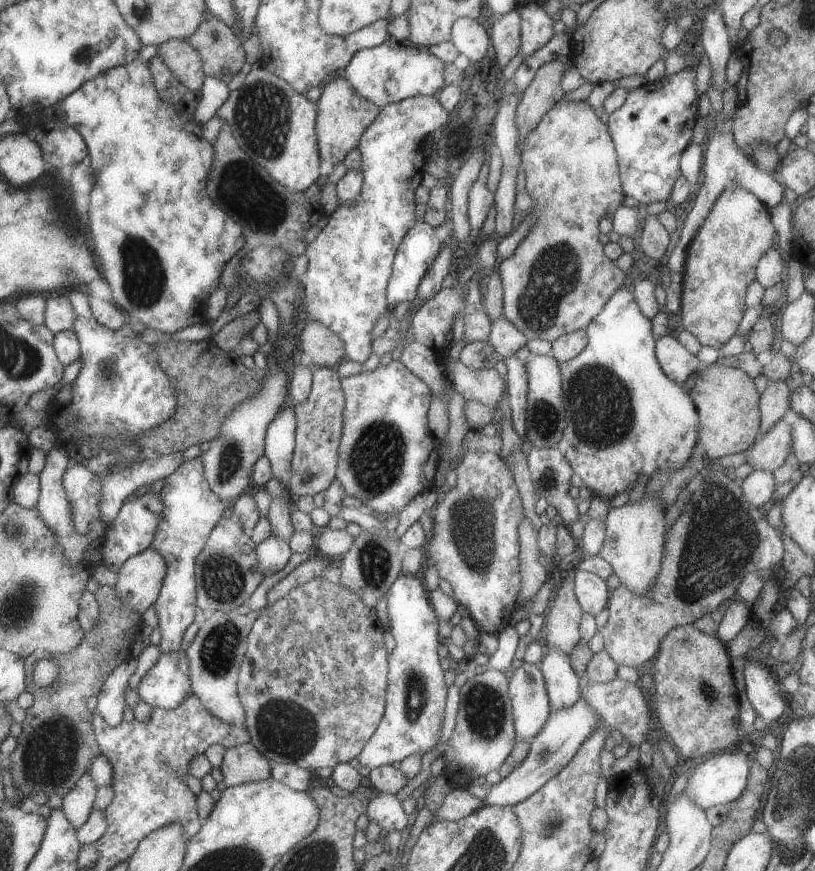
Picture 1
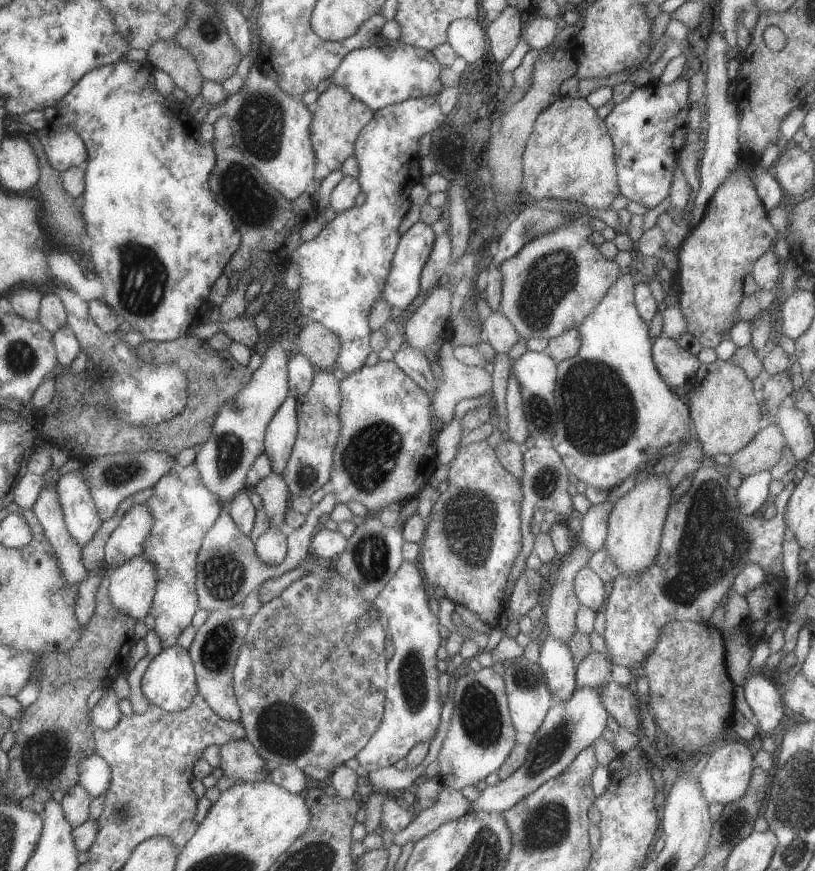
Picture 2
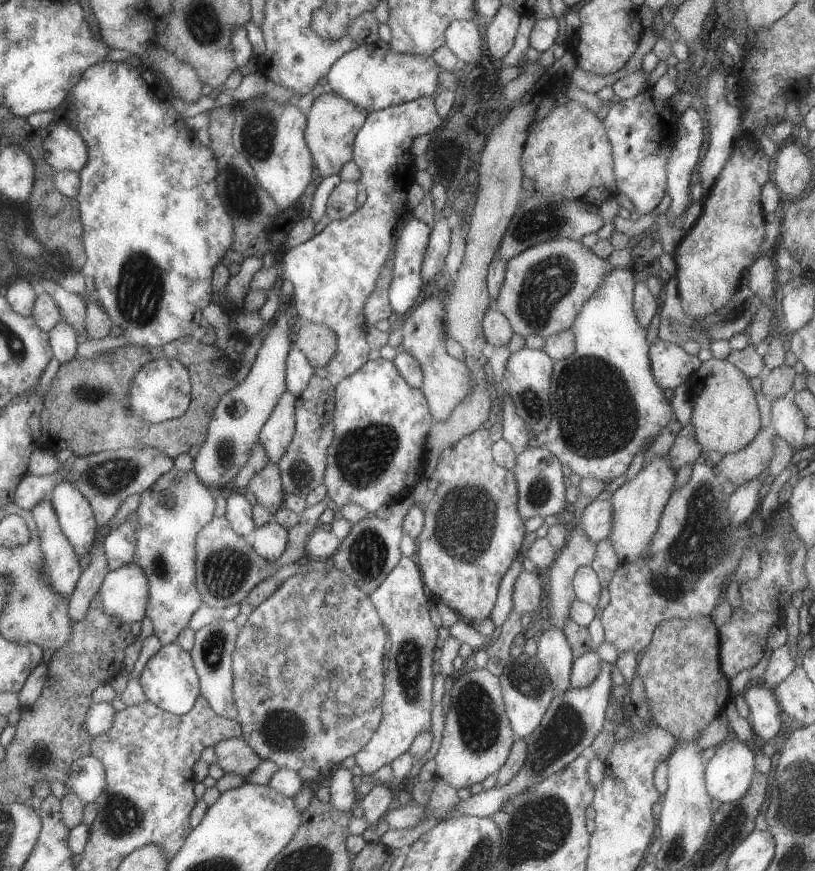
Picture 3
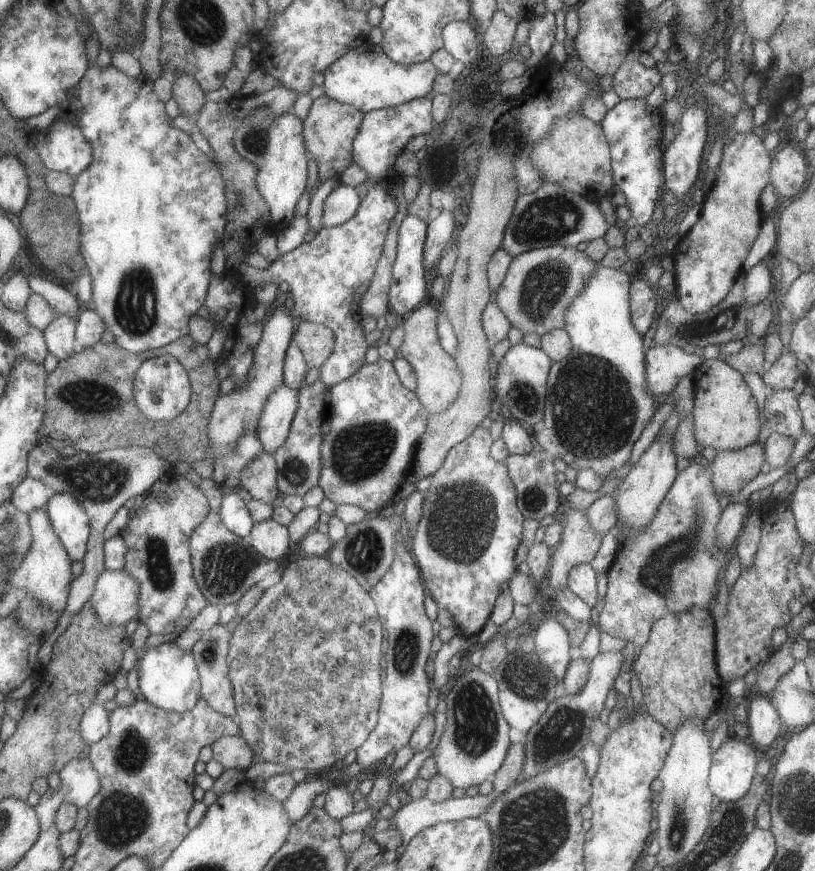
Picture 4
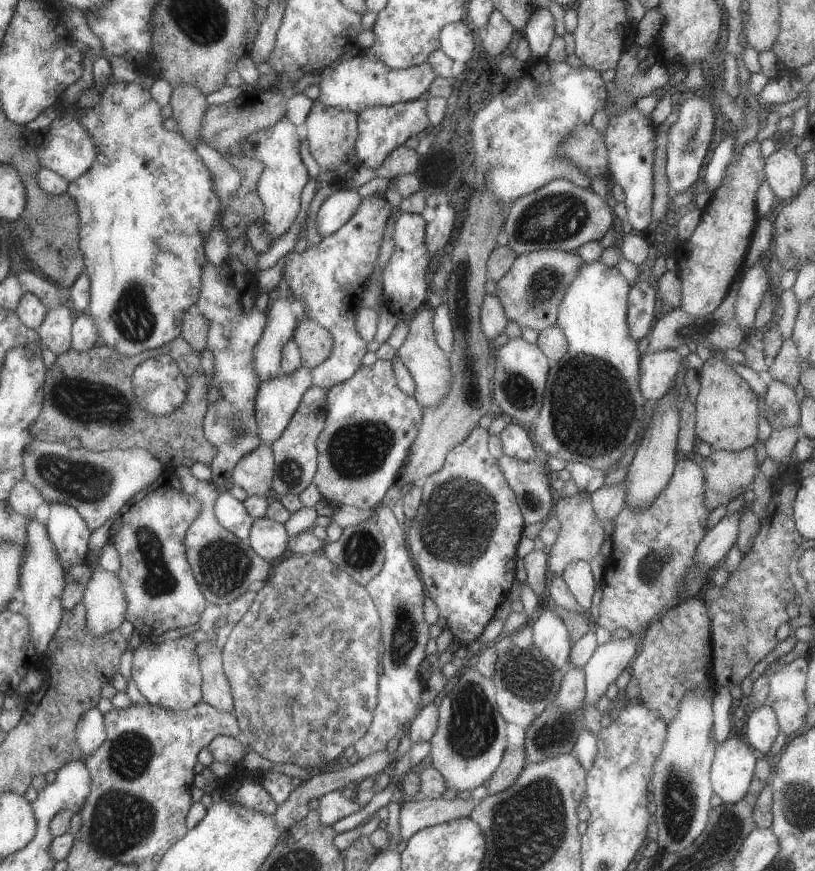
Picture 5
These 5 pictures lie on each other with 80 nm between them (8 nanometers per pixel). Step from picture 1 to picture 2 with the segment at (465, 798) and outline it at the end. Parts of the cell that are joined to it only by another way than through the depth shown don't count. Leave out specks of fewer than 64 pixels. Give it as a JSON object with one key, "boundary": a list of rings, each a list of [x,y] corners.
{"boundary":[[[443,785],[436,803],[426,809],[417,809],[415,818],[409,821],[403,830],[393,834],[392,843],[403,846],[408,840],[415,842],[440,824],[455,820],[471,811],[471,808],[470,801],[461,795],[460,790]]]}

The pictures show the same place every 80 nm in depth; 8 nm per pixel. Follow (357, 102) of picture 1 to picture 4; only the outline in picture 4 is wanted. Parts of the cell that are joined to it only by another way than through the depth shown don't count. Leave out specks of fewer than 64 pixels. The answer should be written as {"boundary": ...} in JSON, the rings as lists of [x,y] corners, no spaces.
{"boundary":[[[321,95],[312,100],[307,116],[302,122],[302,137],[307,154],[313,158],[318,168],[318,177],[324,181],[328,178],[340,178],[341,172],[352,162],[352,140],[357,134],[359,125],[362,121],[362,113],[354,106],[337,102],[328,96]]]}

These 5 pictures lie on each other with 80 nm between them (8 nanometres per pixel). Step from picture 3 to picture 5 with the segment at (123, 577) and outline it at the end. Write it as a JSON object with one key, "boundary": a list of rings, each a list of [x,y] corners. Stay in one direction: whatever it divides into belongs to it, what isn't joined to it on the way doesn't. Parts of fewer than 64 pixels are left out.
{"boundary":[[[99,567],[92,571],[81,604],[85,608],[85,626],[91,636],[116,630],[125,621],[127,602],[116,574]]]}

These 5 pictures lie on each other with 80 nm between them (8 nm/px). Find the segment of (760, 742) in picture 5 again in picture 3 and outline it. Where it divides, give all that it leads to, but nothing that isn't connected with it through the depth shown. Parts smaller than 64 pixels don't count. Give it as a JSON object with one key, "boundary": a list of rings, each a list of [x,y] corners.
{"boundary":[[[759,681],[742,691],[752,731],[763,740],[773,738],[781,728],[781,710],[772,690],[773,688]]]}

